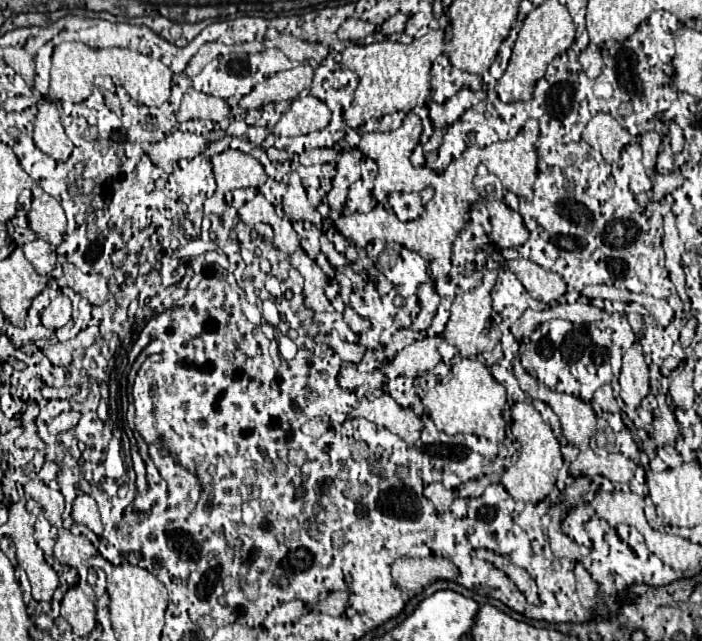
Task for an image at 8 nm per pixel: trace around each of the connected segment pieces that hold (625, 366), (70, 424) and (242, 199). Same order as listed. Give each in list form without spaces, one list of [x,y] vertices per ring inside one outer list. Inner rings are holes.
[[[631,313],[627,319],[636,333],[637,342],[626,352],[622,359],[619,383],[621,386],[620,397],[628,407],[638,408],[650,392],[649,369],[644,361],[641,346],[642,319],[639,314]]]
[[[70,411],[68,413],[61,414],[57,419],[58,431],[67,431],[75,427],[80,419],[80,413],[77,411]]]
[[[245,188],[245,189],[236,189],[234,191],[230,191],[226,193],[225,200],[226,203],[235,203],[242,206],[246,201],[251,200],[255,197],[255,195],[258,193],[258,190],[252,191],[252,188]]]

